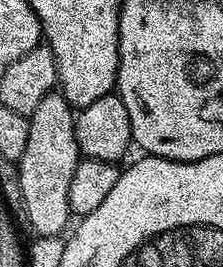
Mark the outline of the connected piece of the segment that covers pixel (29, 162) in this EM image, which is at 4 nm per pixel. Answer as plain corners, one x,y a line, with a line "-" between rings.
52,91
49,95
45,95
45,99
41,99
41,103
37,103
37,111
29,114
29,139
25,146
25,155
21,155
21,159
17,162
19,166
19,182
21,183
21,195
25,199
25,211
29,211
29,229
32,234
43,236
60,236
67,225
67,220
73,217
71,208
69,207
69,183
73,181
73,171
79,166
81,154
77,147
77,135
75,134
76,114
73,112
73,106
63,98
62,92

